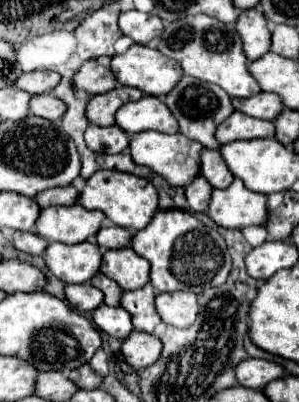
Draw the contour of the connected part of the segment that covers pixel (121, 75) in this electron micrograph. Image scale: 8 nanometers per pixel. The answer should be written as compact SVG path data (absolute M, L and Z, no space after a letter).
M133 44L125 54L115 54L109 64L119 84L139 88L147 96L165 96L183 76L179 64L141 44Z

